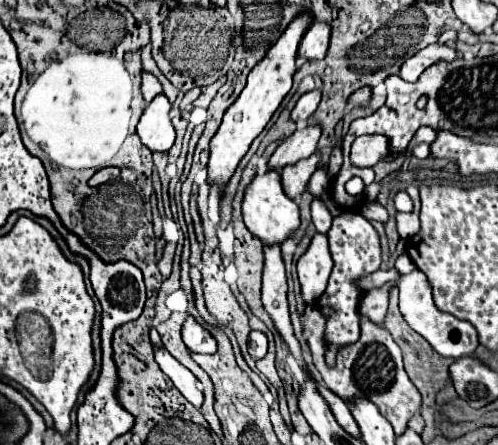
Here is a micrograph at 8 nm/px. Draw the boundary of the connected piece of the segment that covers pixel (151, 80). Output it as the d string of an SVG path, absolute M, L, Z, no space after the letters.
M142 72L142 88L140 90L144 94L144 100L150 102L154 98L154 94L162 92L162 84L158 82L158 78L152 72Z

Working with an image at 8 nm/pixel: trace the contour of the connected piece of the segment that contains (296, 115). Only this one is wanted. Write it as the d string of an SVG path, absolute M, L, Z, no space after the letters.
M312 90L312 92L302 94L302 96L298 98L294 110L292 110L292 120L294 120L294 122L304 122L304 120L308 120L308 118L316 112L316 108L318 108L318 104L320 104L320 98L322 98L322 92L320 92L320 90Z

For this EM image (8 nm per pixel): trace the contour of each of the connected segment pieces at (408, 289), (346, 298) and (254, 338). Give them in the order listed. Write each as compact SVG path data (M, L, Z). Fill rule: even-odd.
M416 268L410 274L402 276L398 280L398 288L400 288L400 312L404 314L406 322L410 324L412 330L416 330L420 336L424 336L440 356L460 358L460 356L468 356L476 350L476 346L478 346L476 330L472 328L470 322L464 322L452 314L444 314L436 308L432 298L432 288L430 282L426 280L424 272L418 272L418 268Z
M342 212L340 216L336 216L332 228L328 230L328 240L334 258L334 268L328 280L328 288L316 300L316 308L326 318L326 330L324 330L326 364L334 366L338 352L360 338L360 300L364 296L364 290L360 288L358 282L380 268L382 250L376 228L370 226L370 220L366 220L358 212ZM364 228L366 228L366 236L364 236Z
M250 332L250 342L248 342L248 352L254 360L260 360L268 352L268 338L262 332Z

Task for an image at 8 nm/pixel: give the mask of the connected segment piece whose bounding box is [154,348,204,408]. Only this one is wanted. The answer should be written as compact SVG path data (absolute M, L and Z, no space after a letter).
M154 348L154 356L158 366L162 368L162 372L174 382L174 386L180 390L180 394L194 406L194 408L202 408L204 404L204 392L198 388L198 378L184 368L178 360L174 360L170 356L170 352L166 352L164 348Z

